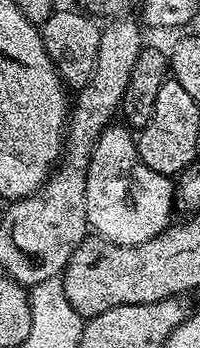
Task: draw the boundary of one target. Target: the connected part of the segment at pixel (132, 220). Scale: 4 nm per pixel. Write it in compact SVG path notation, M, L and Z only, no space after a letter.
M112 123L100 135L88 167L86 220L89 228L97 236L117 245L148 243L148 239L160 235L171 224L170 212L174 213L176 209L174 188L175 182L171 178L164 176L160 171L152 171L152 167L148 167L138 158L138 142L132 136L131 130L125 124Z

